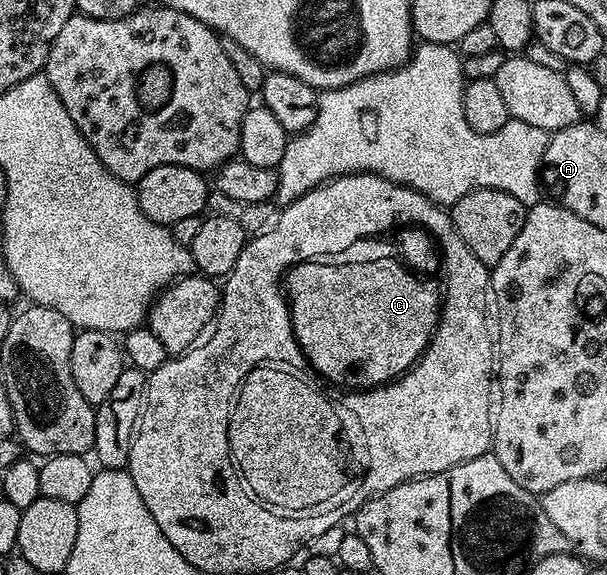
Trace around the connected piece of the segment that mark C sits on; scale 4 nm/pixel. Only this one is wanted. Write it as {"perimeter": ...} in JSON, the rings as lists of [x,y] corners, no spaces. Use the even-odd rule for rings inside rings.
{"perimeter":[[[305,263],[301,270],[292,270],[286,273],[287,288],[285,295],[287,303],[291,305],[291,325],[293,326],[295,337],[299,343],[299,348],[303,351],[303,360],[309,365],[310,371],[314,373],[316,377],[328,380],[331,384],[340,384],[341,387],[347,388],[343,390],[366,390],[369,388],[378,388],[380,384],[389,384],[404,372],[408,372],[409,369],[415,365],[419,360],[419,355],[427,349],[427,344],[431,341],[431,335],[434,334],[435,328],[439,324],[439,318],[441,315],[441,309],[435,304],[435,288],[431,288],[431,284],[423,284],[423,280],[415,280],[415,276],[409,275],[406,263],[381,264],[379,270],[375,270],[375,266],[367,266],[365,274],[339,274],[341,270],[335,270],[335,268],[325,268],[325,266],[309,266]],[[315,272],[325,272],[325,302],[319,300],[319,306],[315,302],[315,296],[313,296],[313,302],[309,300],[307,296],[307,286],[309,286],[309,280],[307,276],[311,274],[315,276]]]}

